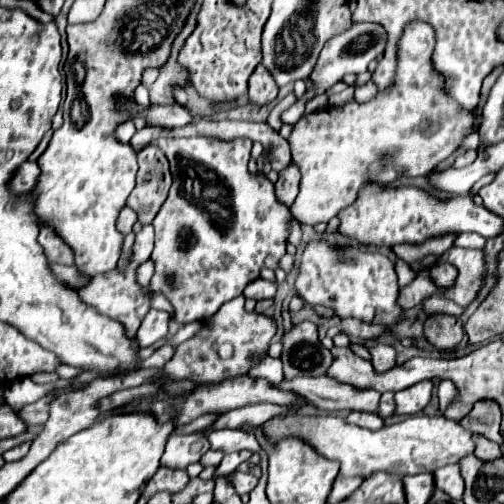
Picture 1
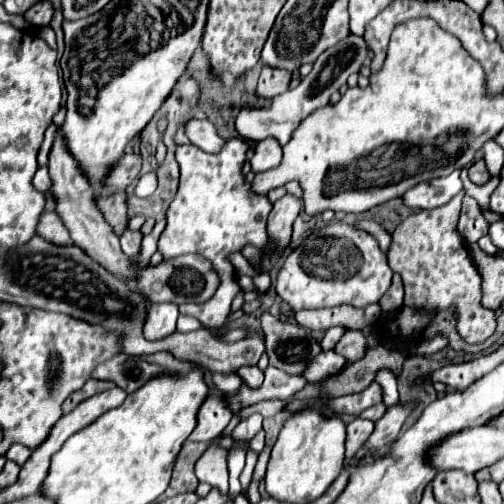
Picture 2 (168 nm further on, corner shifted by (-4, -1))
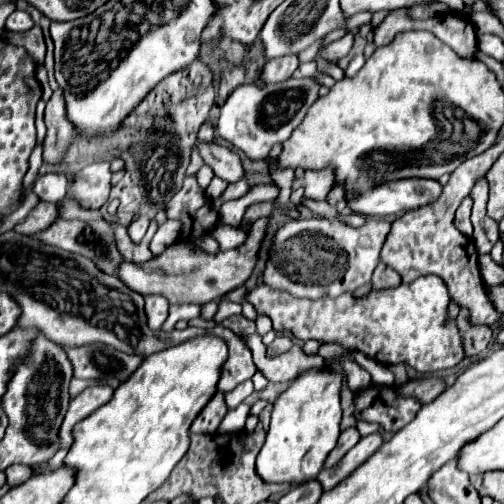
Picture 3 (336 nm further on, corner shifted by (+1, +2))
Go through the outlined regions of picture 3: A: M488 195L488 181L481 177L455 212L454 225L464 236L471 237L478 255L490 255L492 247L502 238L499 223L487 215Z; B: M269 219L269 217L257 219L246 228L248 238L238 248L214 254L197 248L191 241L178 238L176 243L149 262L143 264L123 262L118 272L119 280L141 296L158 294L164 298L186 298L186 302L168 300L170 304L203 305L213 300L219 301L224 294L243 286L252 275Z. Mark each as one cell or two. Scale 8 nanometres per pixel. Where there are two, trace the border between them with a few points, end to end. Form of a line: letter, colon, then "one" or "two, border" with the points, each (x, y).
A: two, border (469, 196), (472, 200), (470, 208), (471, 236)
B: one

